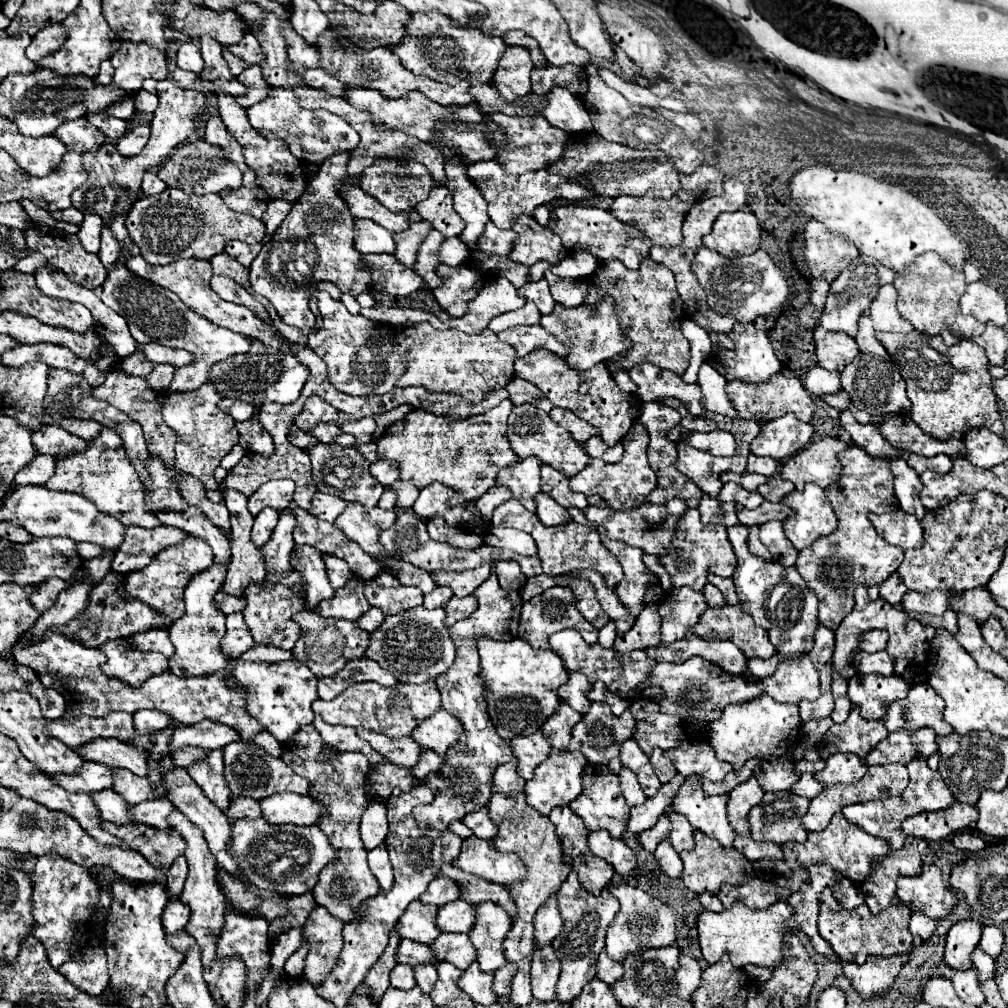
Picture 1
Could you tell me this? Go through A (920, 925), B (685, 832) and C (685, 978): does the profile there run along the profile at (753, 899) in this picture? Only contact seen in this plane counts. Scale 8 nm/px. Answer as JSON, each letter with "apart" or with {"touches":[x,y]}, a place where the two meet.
{"A":"apart","B":"apart","C":"apart"}

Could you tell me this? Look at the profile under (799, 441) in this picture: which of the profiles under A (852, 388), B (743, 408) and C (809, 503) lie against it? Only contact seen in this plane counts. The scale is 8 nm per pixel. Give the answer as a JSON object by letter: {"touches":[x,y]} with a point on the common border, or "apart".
{"A":"apart","B":{"touches":[785,414]},"C":"apart"}

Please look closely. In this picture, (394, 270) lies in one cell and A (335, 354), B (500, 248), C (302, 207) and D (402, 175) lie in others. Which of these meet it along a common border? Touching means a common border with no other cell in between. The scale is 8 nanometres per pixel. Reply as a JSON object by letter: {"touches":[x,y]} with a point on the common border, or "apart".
{"A":"apart","B":"apart","C":{"touches":[368,270]},"D":"apart"}

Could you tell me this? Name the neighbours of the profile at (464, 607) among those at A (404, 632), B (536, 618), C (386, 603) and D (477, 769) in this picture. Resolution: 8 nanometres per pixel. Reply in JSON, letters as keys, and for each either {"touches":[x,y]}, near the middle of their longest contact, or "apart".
{"A":{"touches":[444,617]},"B":"apart","C":"apart","D":{"touches":[468,615]}}

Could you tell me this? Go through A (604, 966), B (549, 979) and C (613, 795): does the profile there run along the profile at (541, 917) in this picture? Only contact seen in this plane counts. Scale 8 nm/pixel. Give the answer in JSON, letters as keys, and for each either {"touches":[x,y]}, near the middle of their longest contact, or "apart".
{"A":"apart","B":{"touches":[543,944]},"C":"apart"}

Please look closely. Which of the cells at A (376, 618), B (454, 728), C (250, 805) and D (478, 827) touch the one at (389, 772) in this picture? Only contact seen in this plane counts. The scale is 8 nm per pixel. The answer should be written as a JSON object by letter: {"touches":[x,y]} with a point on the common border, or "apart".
{"A":"apart","B":"apart","C":"apart","D":"apart"}

